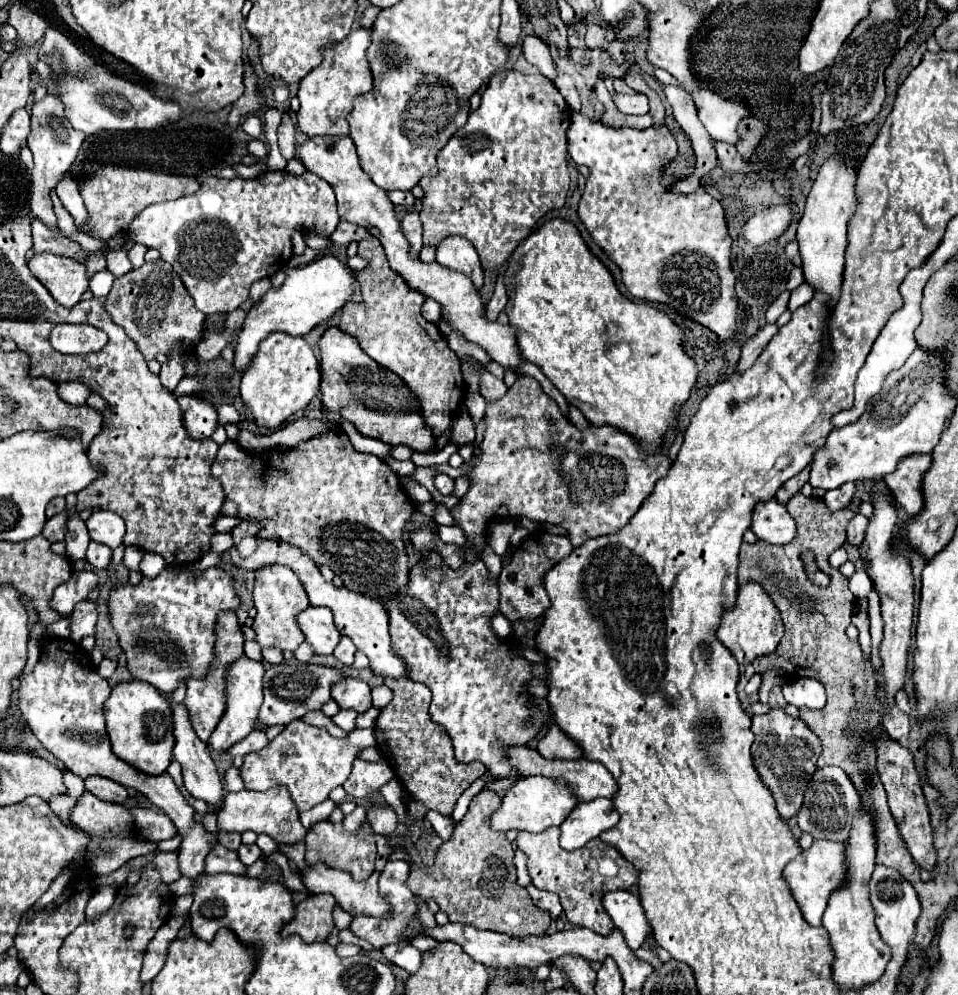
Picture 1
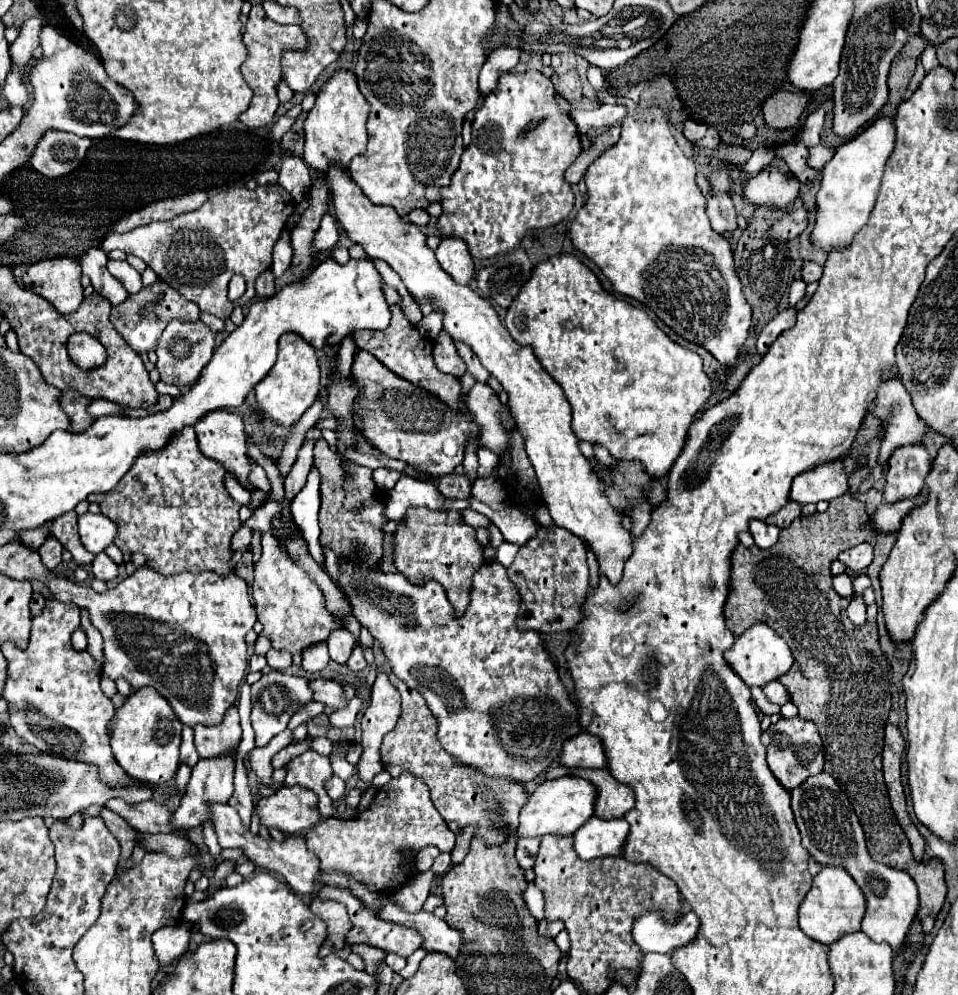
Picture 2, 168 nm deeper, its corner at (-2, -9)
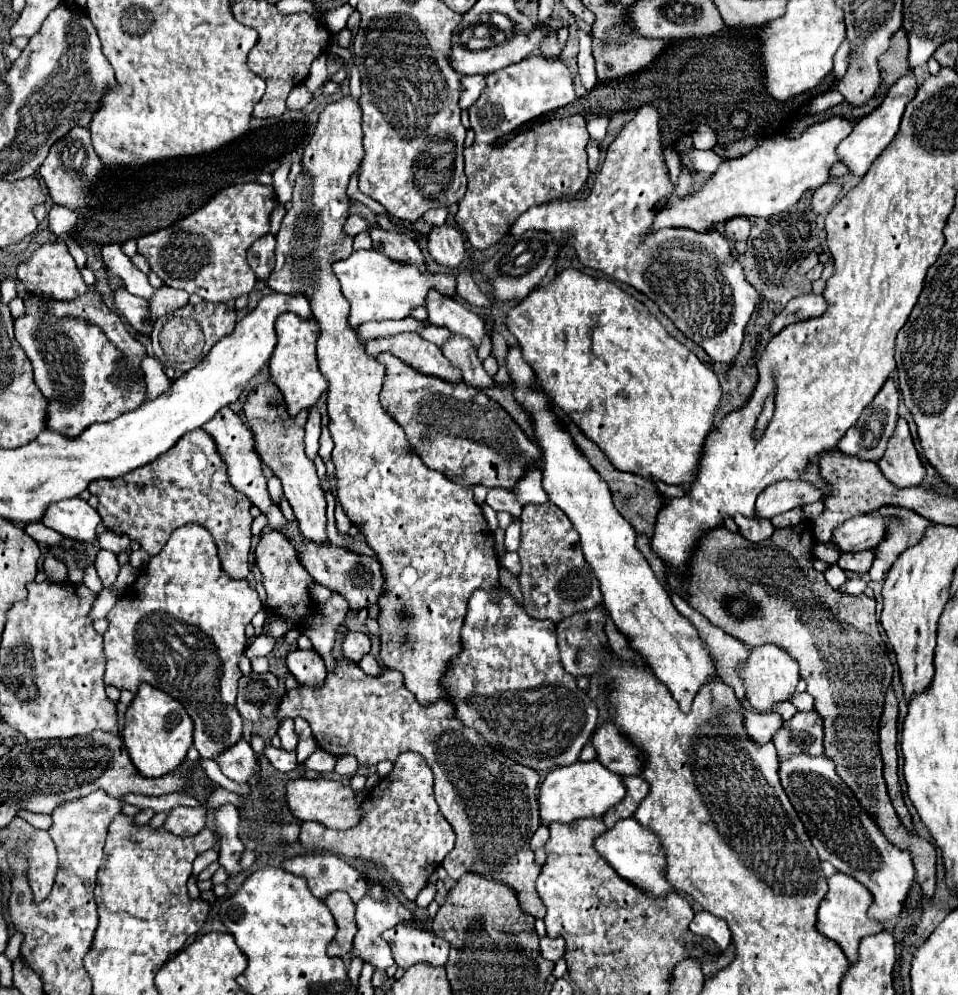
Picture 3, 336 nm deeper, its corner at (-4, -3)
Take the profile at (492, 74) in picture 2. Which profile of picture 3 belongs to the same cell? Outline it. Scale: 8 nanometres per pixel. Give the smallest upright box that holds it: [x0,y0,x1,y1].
[459,75,485,109]

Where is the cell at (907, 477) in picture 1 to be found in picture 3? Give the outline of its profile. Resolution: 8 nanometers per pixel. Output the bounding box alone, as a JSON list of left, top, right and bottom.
[877,419,925,487]

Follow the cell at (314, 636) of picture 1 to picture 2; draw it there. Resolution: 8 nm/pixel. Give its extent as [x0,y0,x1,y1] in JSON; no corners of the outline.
[327,629,355,665]

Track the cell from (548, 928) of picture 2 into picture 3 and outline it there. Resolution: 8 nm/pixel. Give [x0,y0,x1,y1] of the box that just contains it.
[541,937,565,963]

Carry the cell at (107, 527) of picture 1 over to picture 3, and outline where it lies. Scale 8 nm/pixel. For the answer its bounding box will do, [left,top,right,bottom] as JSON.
[41,497,99,543]

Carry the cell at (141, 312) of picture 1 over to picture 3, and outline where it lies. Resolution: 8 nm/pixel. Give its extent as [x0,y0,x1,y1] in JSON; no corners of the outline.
[149,287,189,321]

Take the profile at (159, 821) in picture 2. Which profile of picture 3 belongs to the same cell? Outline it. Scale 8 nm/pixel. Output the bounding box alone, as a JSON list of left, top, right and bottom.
[165,807,207,835]

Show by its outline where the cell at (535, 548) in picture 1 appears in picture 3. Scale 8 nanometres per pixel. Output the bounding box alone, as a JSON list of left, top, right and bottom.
[519,503,601,621]

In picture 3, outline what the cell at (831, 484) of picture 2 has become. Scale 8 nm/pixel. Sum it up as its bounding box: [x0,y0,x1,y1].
[755,479,823,519]

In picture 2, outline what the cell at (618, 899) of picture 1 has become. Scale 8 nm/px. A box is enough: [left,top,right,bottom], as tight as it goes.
[633,911,699,953]

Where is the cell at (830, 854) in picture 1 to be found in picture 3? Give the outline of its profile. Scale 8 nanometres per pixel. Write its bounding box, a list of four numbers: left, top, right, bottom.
[817,871,891,963]

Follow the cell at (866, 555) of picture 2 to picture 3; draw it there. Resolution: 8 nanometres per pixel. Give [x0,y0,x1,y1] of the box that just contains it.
[839,549,873,573]

